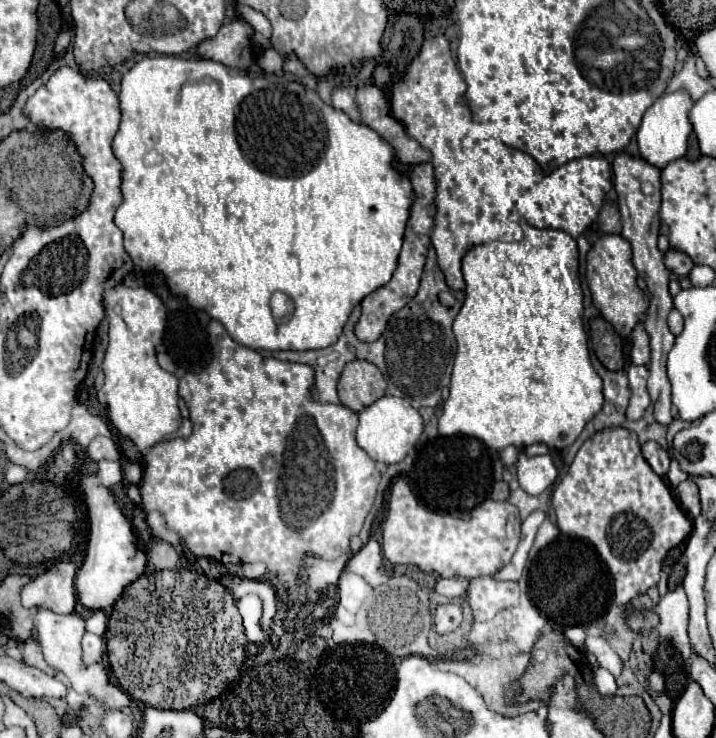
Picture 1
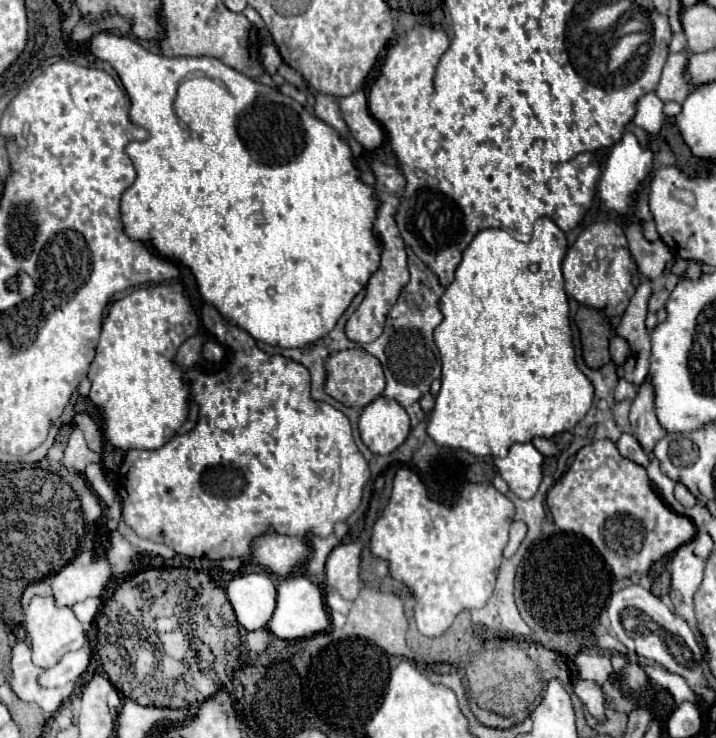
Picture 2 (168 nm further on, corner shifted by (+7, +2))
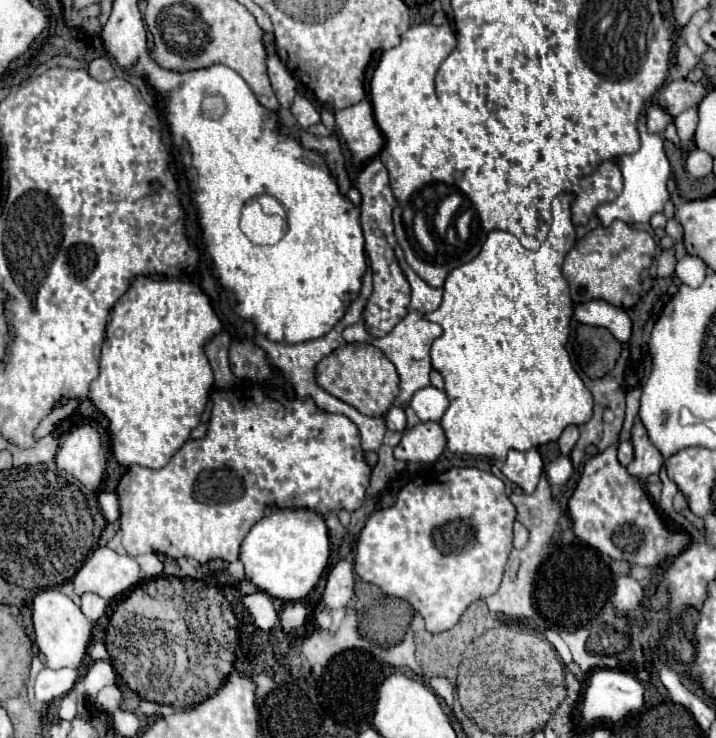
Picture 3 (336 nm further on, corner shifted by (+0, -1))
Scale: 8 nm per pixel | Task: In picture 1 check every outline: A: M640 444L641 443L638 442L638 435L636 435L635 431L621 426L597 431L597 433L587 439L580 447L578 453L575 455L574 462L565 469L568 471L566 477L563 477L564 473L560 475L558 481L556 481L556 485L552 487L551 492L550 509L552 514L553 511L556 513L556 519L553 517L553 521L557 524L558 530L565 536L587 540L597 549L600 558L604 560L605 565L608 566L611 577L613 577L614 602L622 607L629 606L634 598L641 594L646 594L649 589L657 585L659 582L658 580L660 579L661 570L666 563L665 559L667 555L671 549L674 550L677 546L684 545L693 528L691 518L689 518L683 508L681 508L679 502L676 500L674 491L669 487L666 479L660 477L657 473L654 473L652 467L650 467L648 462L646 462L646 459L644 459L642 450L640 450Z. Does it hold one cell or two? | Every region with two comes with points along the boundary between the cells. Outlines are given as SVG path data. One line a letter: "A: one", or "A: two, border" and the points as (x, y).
A: one

